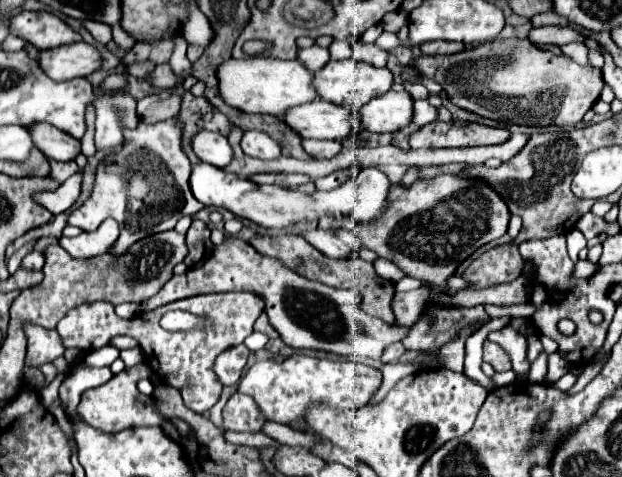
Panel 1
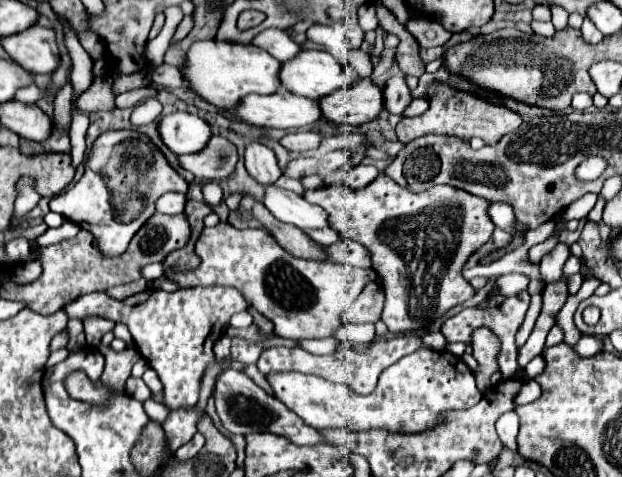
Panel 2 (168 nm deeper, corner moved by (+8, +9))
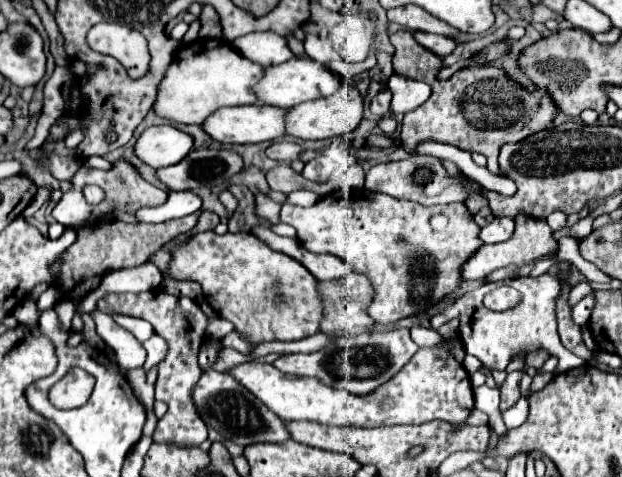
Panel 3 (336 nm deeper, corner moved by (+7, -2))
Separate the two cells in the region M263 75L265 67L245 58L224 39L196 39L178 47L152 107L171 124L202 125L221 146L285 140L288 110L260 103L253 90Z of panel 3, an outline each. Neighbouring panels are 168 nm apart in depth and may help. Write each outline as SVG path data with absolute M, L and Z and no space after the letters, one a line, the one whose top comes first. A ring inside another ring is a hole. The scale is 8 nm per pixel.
M196 39L178 47L173 61L169 63L167 72L164 74L164 80L159 83L157 96L152 107L159 117L166 118L171 124L202 125L203 121L207 120L219 108L260 103L253 87L256 87L263 75L265 75L265 67L245 58L224 39Z
M263 103L254 105L242 105L219 108L213 112L207 120L203 121L202 127L213 141L223 146L226 144L257 144L285 140L287 111L277 106L269 106Z

